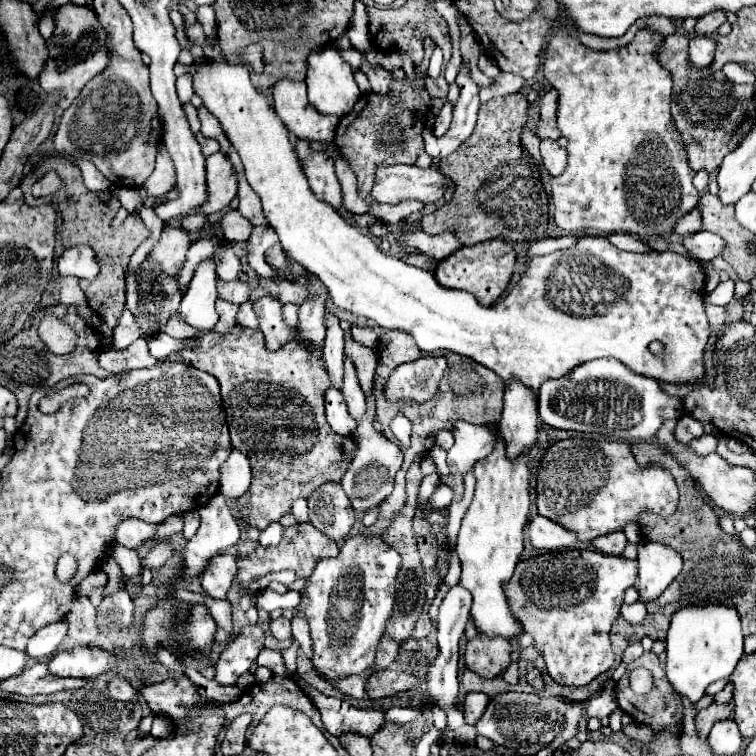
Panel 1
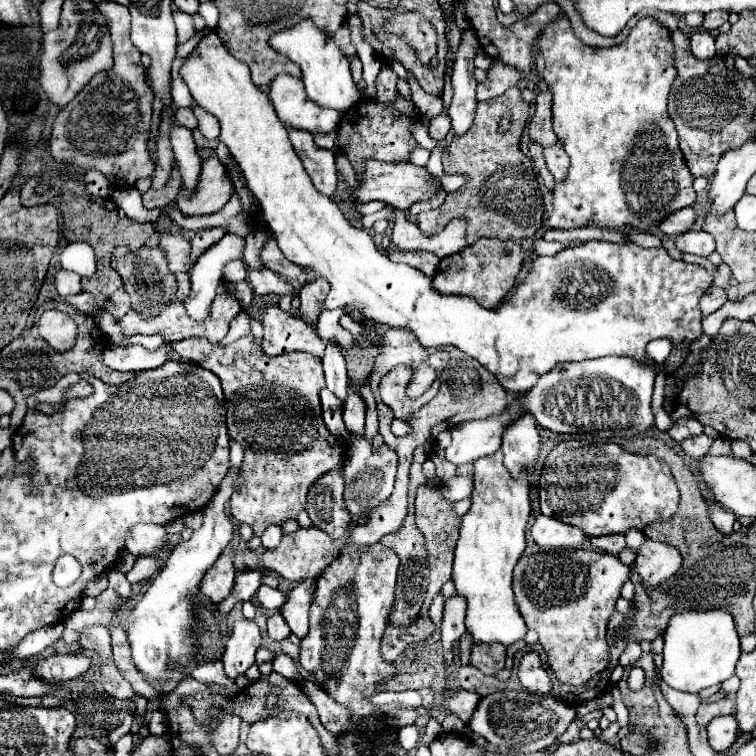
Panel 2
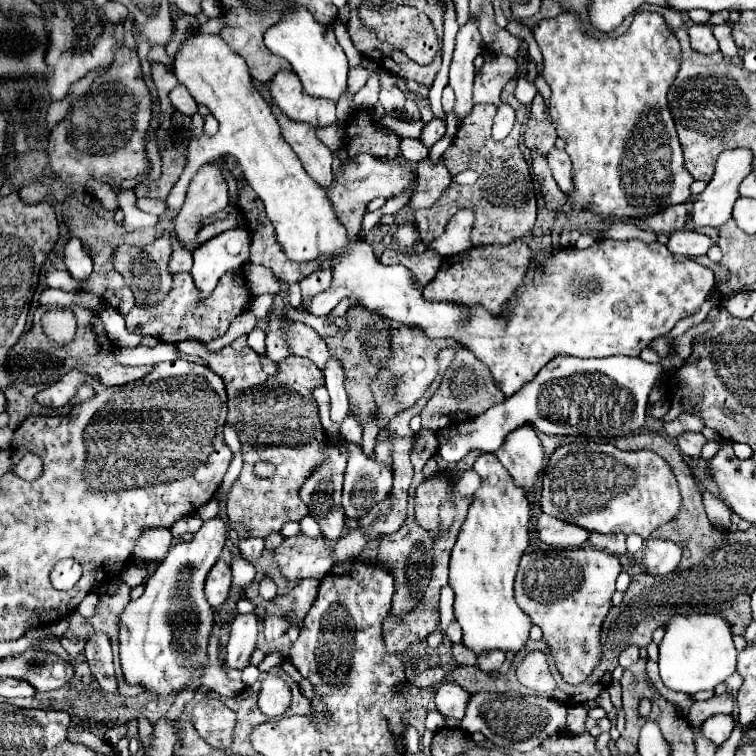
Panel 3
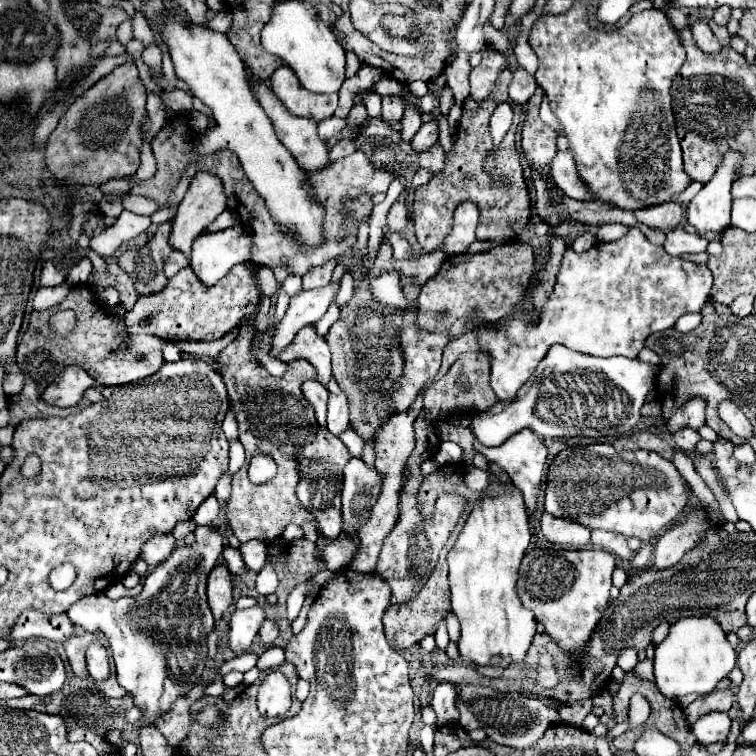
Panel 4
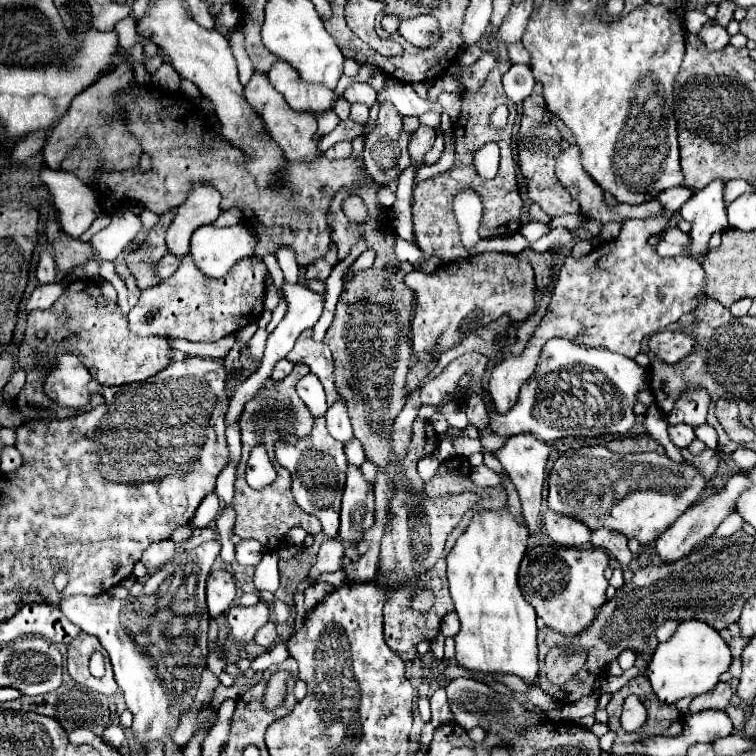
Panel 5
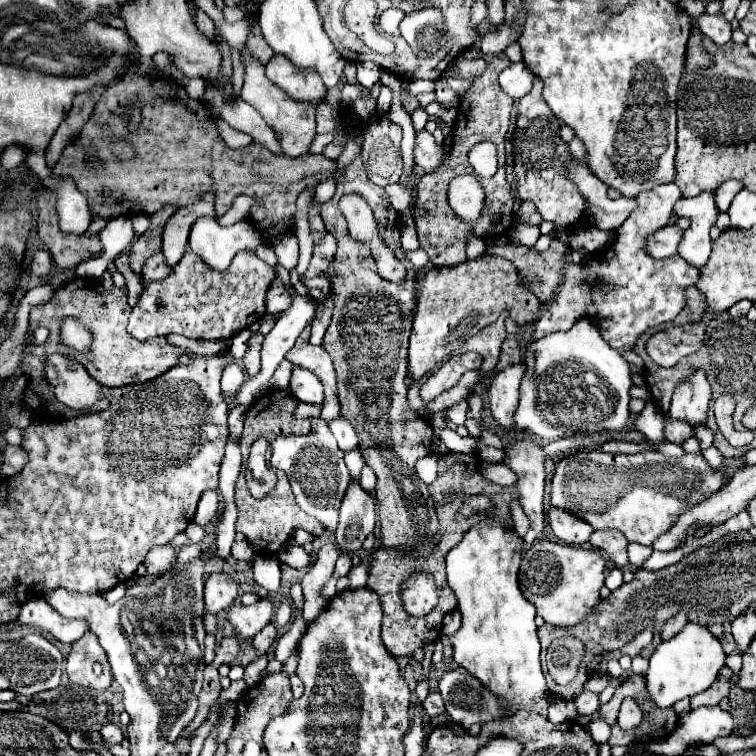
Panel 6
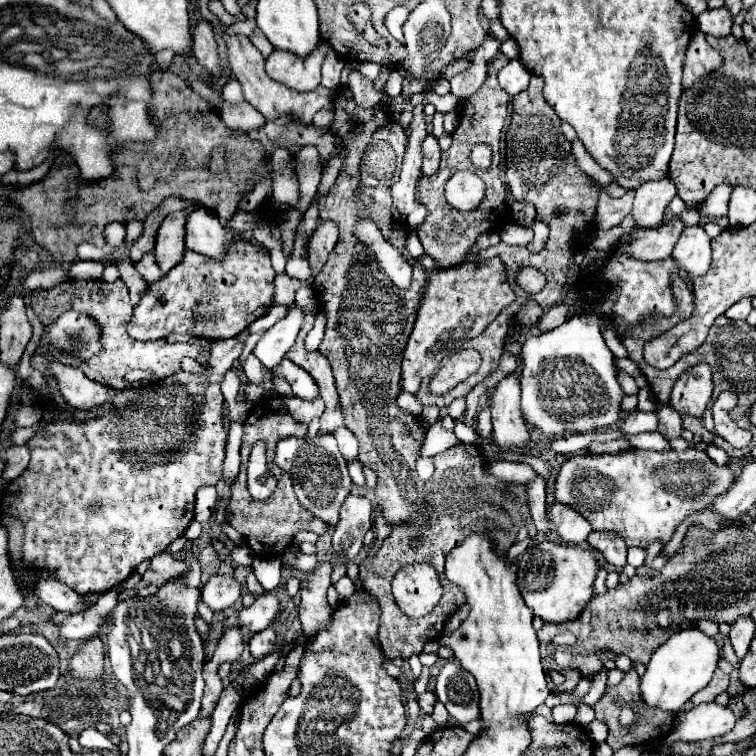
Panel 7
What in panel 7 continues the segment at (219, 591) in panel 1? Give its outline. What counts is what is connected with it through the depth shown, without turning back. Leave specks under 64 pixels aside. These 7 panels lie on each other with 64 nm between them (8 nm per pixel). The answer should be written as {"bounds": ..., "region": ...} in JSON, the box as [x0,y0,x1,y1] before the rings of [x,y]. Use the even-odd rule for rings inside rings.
{"bounds":[202,574,242,612],"region":[[[216,574],[202,586],[202,600],[214,610],[222,612],[240,600],[242,586],[234,576]]]}

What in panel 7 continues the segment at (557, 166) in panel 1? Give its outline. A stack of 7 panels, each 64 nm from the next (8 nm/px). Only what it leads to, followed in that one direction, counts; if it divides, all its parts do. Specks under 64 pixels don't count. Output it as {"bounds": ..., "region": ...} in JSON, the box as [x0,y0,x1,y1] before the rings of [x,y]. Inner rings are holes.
{"bounds":[596,186,632,230],"region":[[[600,186],[600,200],[596,208],[596,226],[600,230],[610,230],[622,222],[624,216],[632,212],[632,190],[628,190],[622,198],[610,198]]]}

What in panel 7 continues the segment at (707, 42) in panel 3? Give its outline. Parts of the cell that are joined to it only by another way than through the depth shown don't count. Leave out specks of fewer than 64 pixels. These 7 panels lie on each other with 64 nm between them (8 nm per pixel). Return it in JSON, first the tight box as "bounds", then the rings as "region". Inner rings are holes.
{"bounds":[696,6,732,38],"region":[[[726,6],[722,8],[714,8],[714,10],[706,10],[702,12],[700,16],[696,16],[696,22],[698,22],[698,28],[704,32],[704,34],[712,34],[716,38],[722,38],[722,36],[728,36],[730,34],[730,28],[732,28],[732,14],[728,12]]]}

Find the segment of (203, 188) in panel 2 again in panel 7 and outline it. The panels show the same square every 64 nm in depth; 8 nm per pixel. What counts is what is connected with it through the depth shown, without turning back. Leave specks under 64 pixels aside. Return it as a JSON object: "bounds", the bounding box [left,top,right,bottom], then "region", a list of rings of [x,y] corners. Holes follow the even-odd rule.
{"bounds":[154,208,192,274],"region":[[[192,208],[168,214],[156,232],[154,254],[156,254],[156,264],[160,266],[160,270],[164,274],[168,274],[168,270],[174,268],[184,256],[184,250],[186,250],[186,246],[184,246],[184,216],[188,214],[188,210],[192,210]]]}

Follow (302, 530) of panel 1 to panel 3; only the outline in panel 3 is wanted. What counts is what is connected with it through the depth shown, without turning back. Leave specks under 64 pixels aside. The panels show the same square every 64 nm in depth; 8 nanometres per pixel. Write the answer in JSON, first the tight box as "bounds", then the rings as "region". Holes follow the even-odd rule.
{"bounds":[276,534,332,580],"region":[[[306,534],[286,538],[276,550],[276,558],[282,576],[288,580],[322,580],[332,568],[332,556],[328,556],[328,546],[322,536],[316,540]]]}

